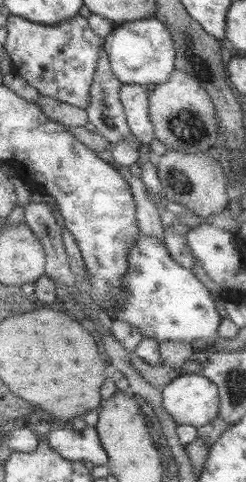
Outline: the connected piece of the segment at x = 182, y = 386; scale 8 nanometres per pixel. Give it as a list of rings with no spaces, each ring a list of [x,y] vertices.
[[[185,374],[162,389],[165,408],[178,424],[201,427],[220,416],[220,386],[207,377]]]

